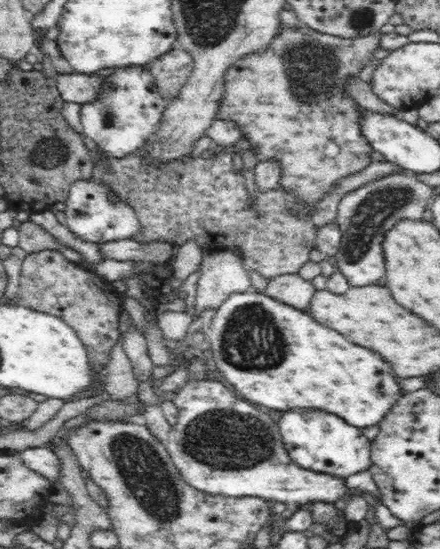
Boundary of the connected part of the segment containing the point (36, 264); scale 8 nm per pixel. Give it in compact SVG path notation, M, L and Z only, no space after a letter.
M44 249L38 252L34 252L28 254L22 263L22 269L20 269L20 277L18 283L18 291L16 297L19 303L28 308L33 308L34 311L46 312L48 315L55 315L59 318L62 318L74 331L78 334L78 337L84 342L84 345L87 349L87 358L88 363L90 363L91 367L95 367L95 365L104 365L107 364L109 360L109 353L111 352L112 346L118 341L118 329L116 329L116 317L118 317L118 311L120 311L120 290L119 287L108 280L104 280L102 277L96 277L96 275L92 275L92 273L88 273L88 271L84 271L84 269L80 269L80 267L76 267L74 262L68 261L66 257L60 252L60 250L54 249Z

